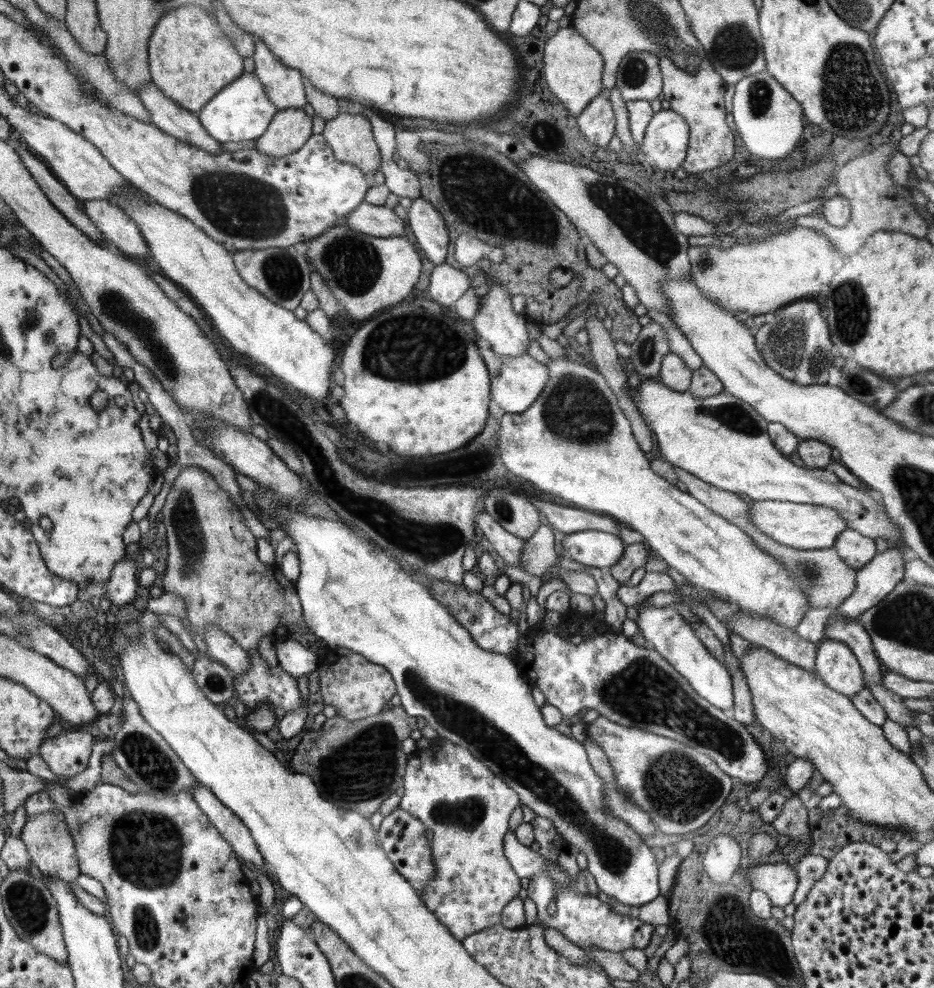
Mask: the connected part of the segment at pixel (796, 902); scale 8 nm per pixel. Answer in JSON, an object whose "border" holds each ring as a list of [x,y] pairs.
{"border":[[[812,853],[803,857],[798,864],[794,866],[798,874],[798,888],[793,897],[792,905],[798,907],[808,897],[812,885],[816,883],[824,874],[828,861],[822,856],[814,856]]]}

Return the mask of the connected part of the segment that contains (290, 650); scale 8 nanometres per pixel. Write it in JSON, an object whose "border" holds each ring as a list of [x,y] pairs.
{"border":[[[294,636],[282,637],[274,642],[280,667],[296,680],[319,666],[316,651],[305,648]]]}

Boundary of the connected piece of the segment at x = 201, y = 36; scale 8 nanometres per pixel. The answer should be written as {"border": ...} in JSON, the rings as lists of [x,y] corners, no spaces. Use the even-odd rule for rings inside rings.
{"border":[[[198,6],[170,10],[155,24],[148,40],[152,82],[178,106],[198,116],[202,107],[227,84],[244,73],[243,58],[218,24]]]}

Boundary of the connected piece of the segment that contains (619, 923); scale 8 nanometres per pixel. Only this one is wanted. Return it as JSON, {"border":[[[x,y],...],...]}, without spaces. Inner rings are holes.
{"border":[[[549,874],[535,875],[528,883],[528,898],[536,903],[538,908],[539,925],[544,928],[556,928],[560,934],[564,934],[570,942],[574,942],[585,951],[589,952],[594,947],[602,947],[606,951],[620,952],[626,949],[646,948],[654,934],[655,926],[642,922],[633,913],[624,916],[612,910],[611,906],[599,900],[597,897],[586,897],[577,894],[572,888],[554,888],[554,882],[550,881]]]}

